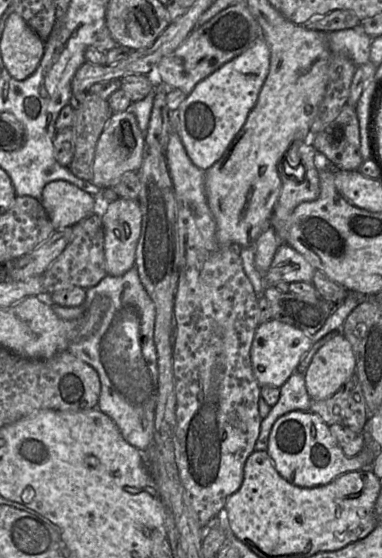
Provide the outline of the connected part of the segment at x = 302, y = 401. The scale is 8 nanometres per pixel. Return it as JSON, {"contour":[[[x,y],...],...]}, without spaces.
{"contour":[[[294,372],[280,387],[278,402],[271,407],[268,415],[261,421],[255,451],[267,450],[269,434],[275,421],[291,411],[309,411],[311,398],[305,386],[304,373]]]}

